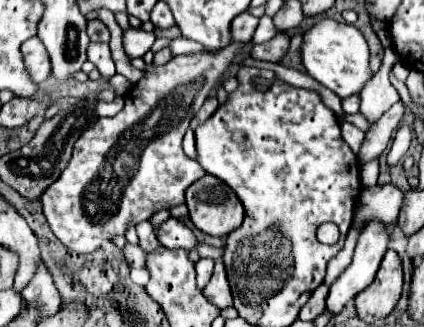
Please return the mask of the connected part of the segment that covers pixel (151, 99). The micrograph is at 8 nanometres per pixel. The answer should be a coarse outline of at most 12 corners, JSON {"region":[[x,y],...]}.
{"region":[[245,44],[175,56],[41,196],[69,250],[185,204],[181,148]]}

